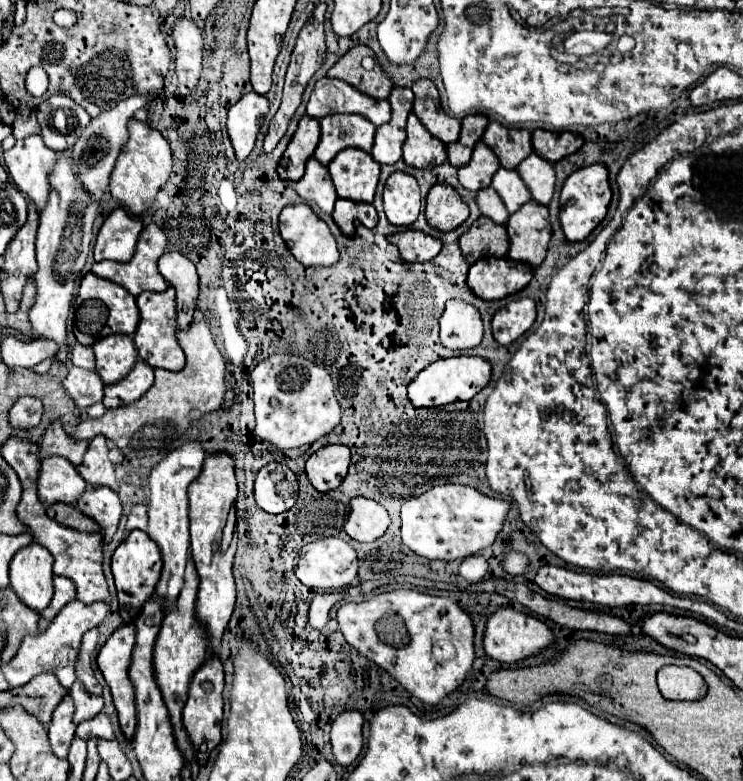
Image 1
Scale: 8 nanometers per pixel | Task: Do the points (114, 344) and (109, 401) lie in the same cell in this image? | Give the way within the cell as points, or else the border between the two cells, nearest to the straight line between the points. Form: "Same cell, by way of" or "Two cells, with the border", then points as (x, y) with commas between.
Two cells, with the border (106, 385), (112, 385), (124, 379), (135, 366), (139, 357)

